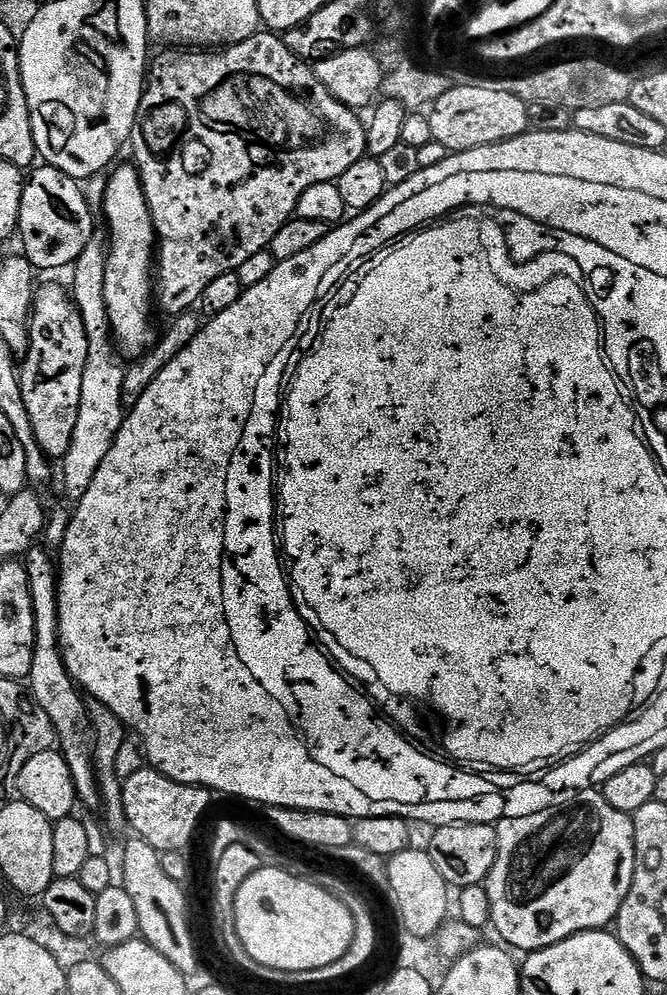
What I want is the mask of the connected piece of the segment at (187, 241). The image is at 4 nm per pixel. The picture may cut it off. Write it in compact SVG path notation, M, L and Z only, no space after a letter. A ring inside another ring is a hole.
M261 30L255 32L250 38L246 38L246 42L241 44L233 44L223 50L164 50L160 57L153 59L150 64L150 71L146 76L146 83L144 86L144 97L140 99L138 106L138 114L136 115L136 125L132 131L132 138L130 141L130 149L136 157L134 163L140 170L140 181L144 187L146 194L146 202L148 209L152 215L152 221L156 227L156 239L158 241L158 259L154 264L154 300L162 311L168 315L168 318L175 318L183 316L185 312L195 309L201 303L203 292L206 290L210 282L222 276L222 274L230 274L236 272L242 266L242 262L246 262L246 258L251 258L252 255L265 251L271 245L274 234L278 234L278 230L282 230L282 226L286 226L286 222L296 216L296 207L298 206L298 198L302 198L302 194L306 194L306 190L310 190L310 186L315 184L331 184L340 179L342 174L346 174L346 170L350 170L350 166L354 166L354 162L365 159L368 151L368 130L365 121L360 121L361 113L355 108L348 108L343 102L339 101L319 81L315 74L315 70L311 63L301 60L295 56L290 49L284 45L283 39L277 33L271 30Z

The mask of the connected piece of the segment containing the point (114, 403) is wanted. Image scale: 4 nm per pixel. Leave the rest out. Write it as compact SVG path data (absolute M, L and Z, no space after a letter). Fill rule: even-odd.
M94 238L88 243L86 250L82 250L82 254L71 269L73 272L70 295L76 302L76 309L80 312L82 326L86 326L88 339L88 357L86 374L82 374L82 402L78 410L78 426L74 426L74 442L70 442L70 450L66 450L66 454L62 457L64 492L72 502L79 502L82 494L90 490L90 482L94 482L94 474L98 474L98 466L102 466L102 458L110 454L110 446L126 415L124 398L126 364L114 343L110 318L106 310L105 259L105 241Z

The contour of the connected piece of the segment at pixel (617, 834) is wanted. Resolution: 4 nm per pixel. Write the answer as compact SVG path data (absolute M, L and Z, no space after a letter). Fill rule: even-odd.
M589 790L587 792L580 792L575 800L562 805L561 808L542 810L538 814L530 814L526 818L506 818L505 820L498 821L494 827L498 834L498 858L490 870L486 887L488 897L492 903L492 924L494 928L500 931L500 936L505 940L505 942L503 941L505 945L513 944L513 946L508 946L511 946L513 949L521 948L521 953L524 954L537 952L543 948L554 946L571 936L577 936L580 932L594 932L607 929L615 921L616 917L619 916L620 908L623 907L632 889L634 874L636 873L636 839L634 838L634 826L632 825L631 815L622 810L614 810L614 806L610 806L610 802L606 802L603 791Z

